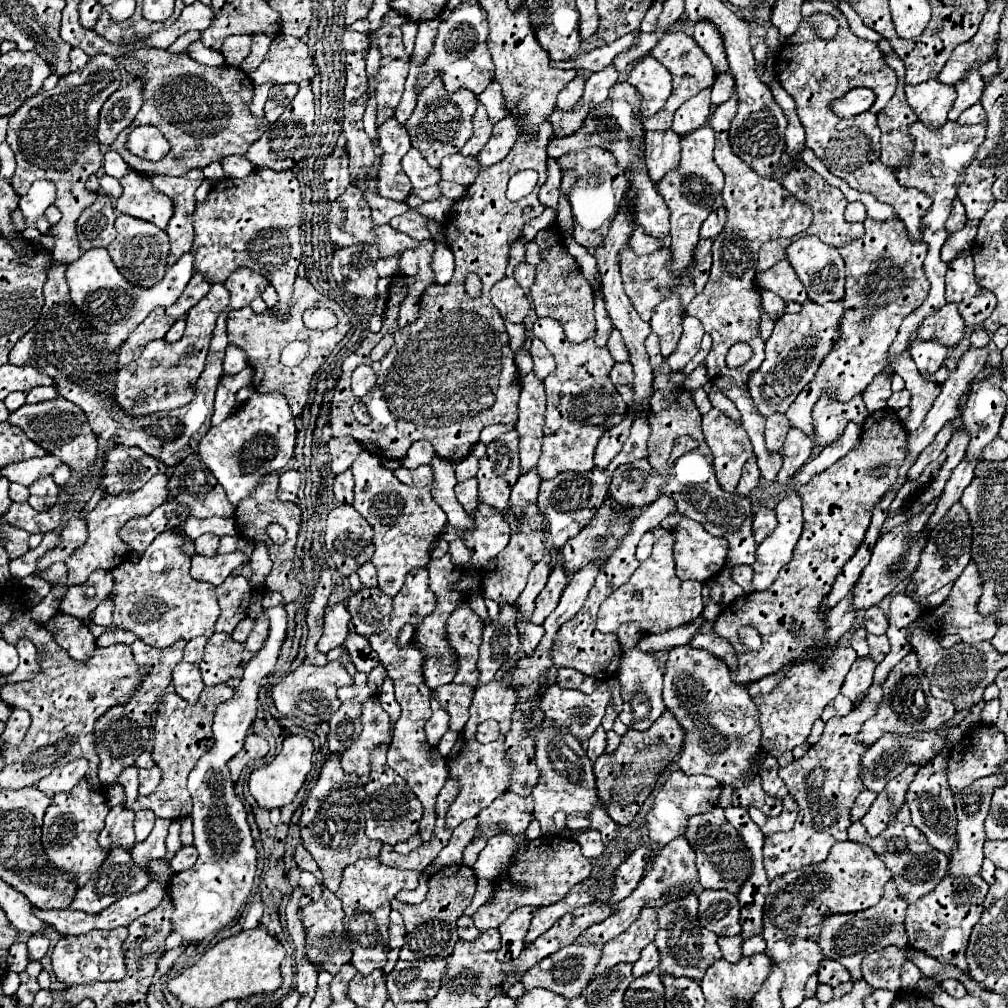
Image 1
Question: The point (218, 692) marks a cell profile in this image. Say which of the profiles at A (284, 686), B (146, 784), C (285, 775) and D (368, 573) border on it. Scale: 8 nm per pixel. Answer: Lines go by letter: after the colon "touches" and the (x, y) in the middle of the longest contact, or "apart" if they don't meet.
A: apart
B: touches (158, 784)
C: apart
D: apart

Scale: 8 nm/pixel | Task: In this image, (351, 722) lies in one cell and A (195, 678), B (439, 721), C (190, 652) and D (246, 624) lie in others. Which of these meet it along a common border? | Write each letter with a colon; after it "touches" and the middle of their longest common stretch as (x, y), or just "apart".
A: apart
B: apart
C: apart
D: apart

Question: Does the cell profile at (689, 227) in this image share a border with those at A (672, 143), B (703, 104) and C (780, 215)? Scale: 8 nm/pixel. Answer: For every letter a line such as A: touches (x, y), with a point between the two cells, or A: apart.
A: touches (676, 164)
B: touches (692, 130)
C: touches (717, 164)

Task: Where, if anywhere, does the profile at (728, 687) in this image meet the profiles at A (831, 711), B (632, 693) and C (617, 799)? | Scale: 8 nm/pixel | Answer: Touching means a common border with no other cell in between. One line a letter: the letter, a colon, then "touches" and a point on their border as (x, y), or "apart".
A: apart
B: touches (662, 690)
C: touches (681, 726)

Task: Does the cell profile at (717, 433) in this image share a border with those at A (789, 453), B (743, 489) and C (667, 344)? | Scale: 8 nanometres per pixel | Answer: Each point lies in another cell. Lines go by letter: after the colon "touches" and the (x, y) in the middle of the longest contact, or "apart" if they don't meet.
A: apart
B: touches (742, 473)
C: apart

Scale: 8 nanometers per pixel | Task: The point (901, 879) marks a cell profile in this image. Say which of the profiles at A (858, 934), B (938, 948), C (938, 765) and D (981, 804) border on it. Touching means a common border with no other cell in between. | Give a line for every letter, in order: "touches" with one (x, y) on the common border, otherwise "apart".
A: touches (898, 892)
B: touches (929, 891)
C: touches (923, 832)
D: touches (947, 865)

